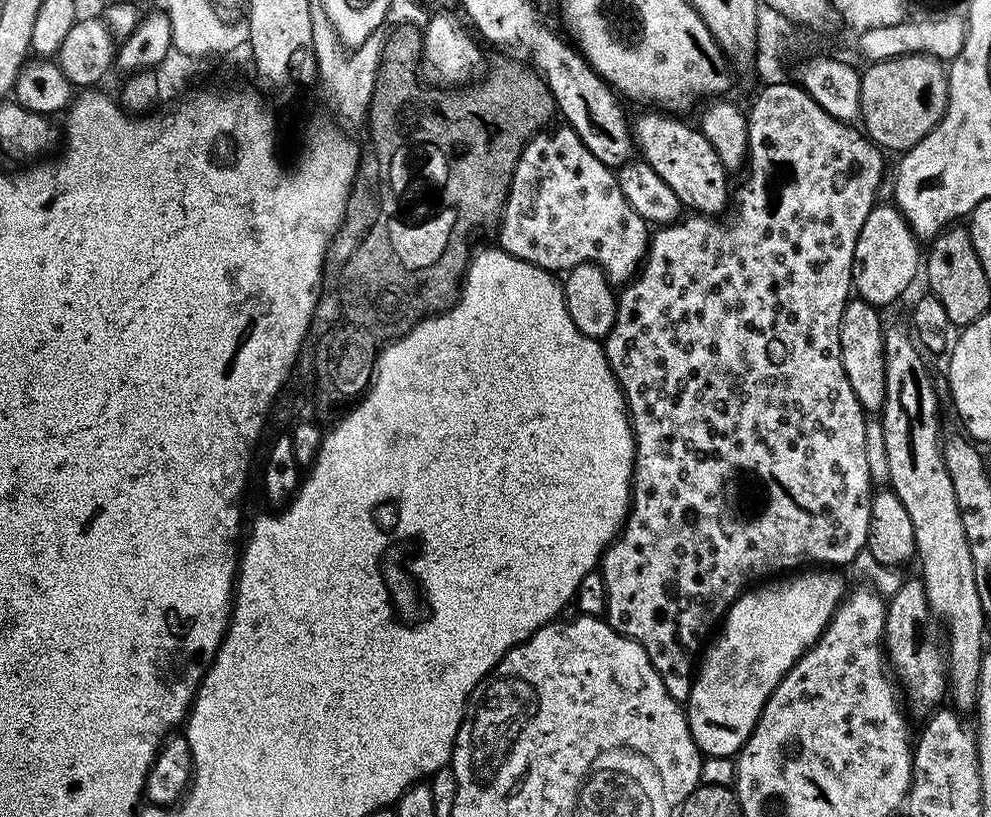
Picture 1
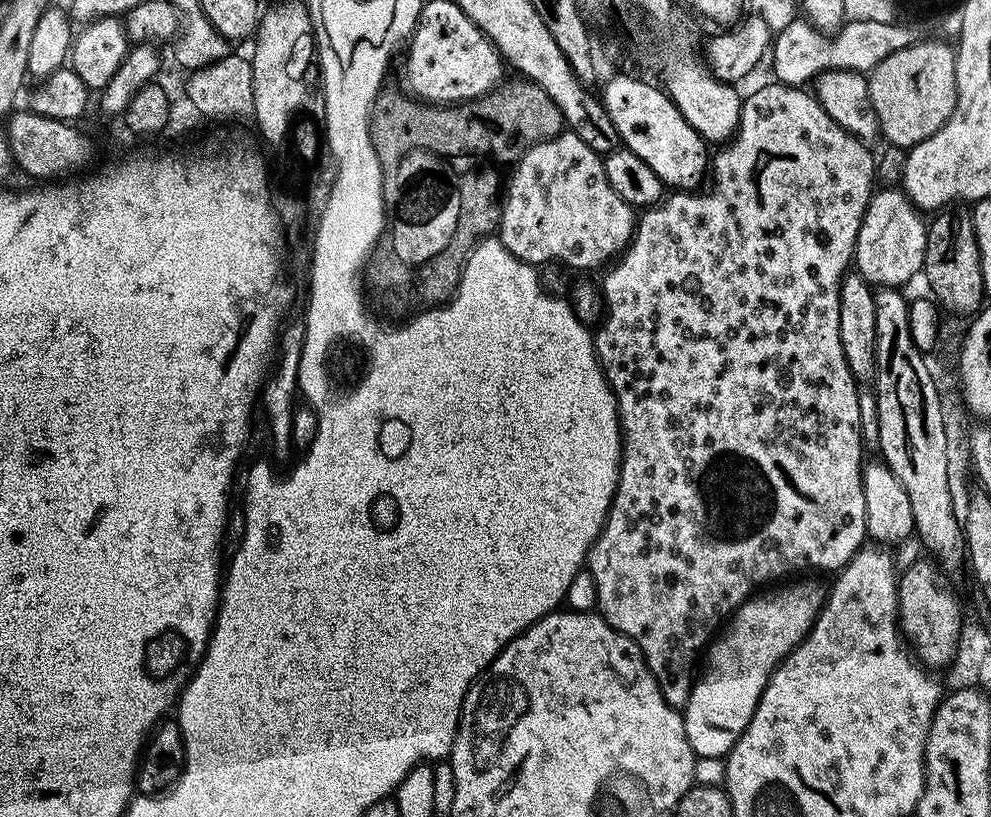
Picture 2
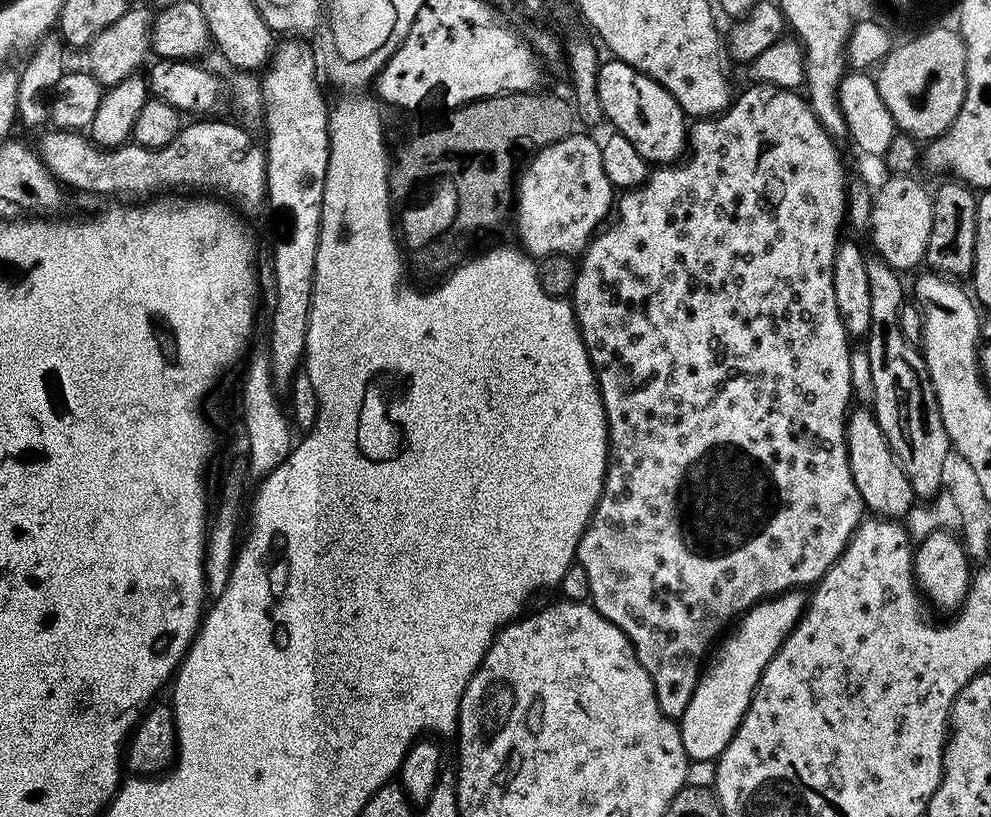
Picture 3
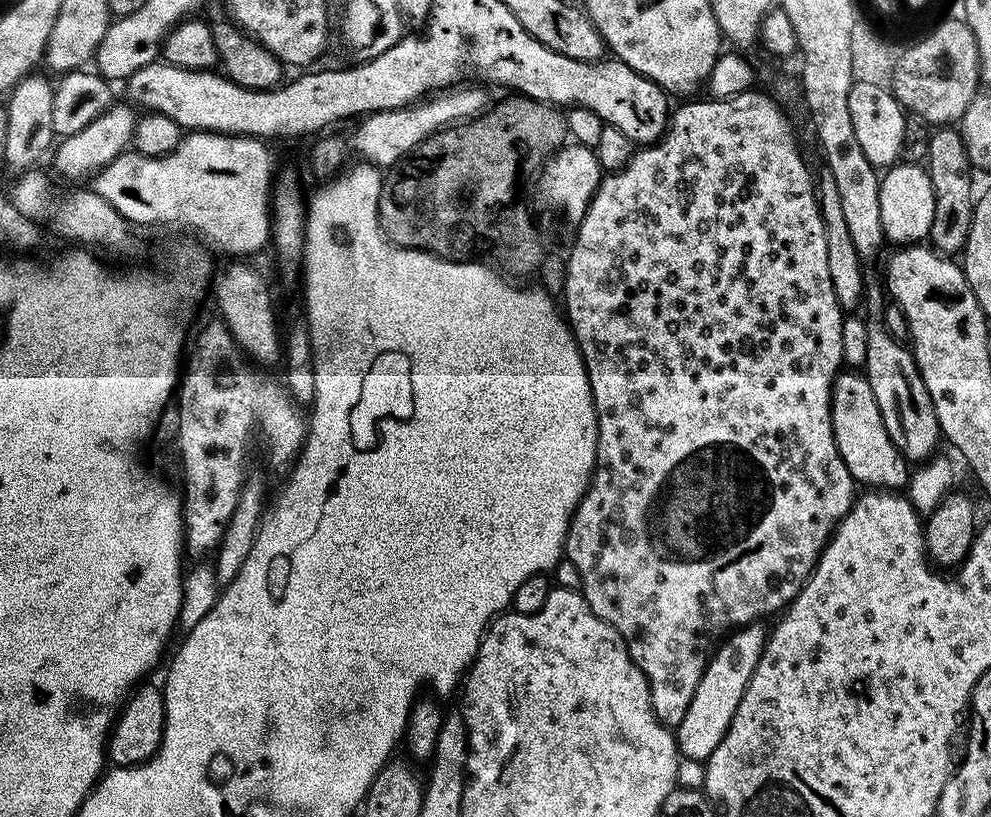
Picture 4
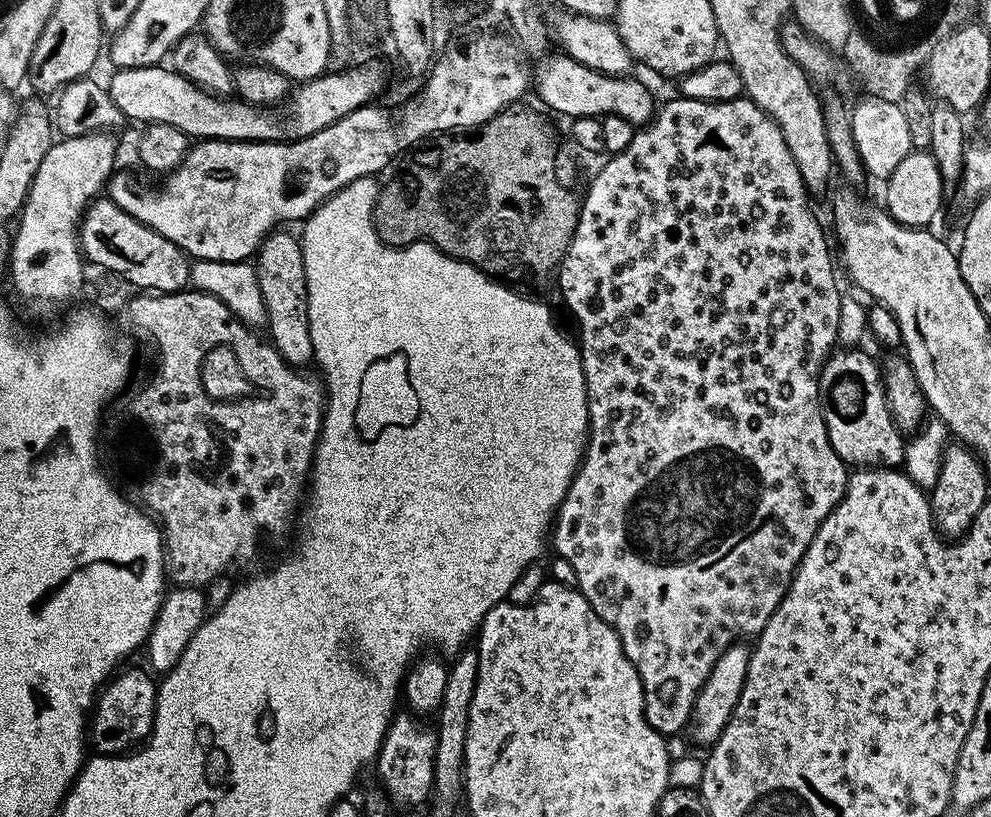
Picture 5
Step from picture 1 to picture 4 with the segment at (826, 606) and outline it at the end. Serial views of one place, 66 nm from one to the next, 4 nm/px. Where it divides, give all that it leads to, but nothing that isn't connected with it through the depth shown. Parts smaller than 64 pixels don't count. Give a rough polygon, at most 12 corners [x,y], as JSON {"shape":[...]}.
{"shape":[[760,626],[711,653],[674,732],[681,757],[707,761],[758,666]]}

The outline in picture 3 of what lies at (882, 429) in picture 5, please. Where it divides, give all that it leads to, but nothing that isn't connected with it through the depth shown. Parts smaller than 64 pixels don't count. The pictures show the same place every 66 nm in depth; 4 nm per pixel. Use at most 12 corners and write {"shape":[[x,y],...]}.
{"shape":[[867,407],[844,429],[854,486],[876,518],[918,497]]}

